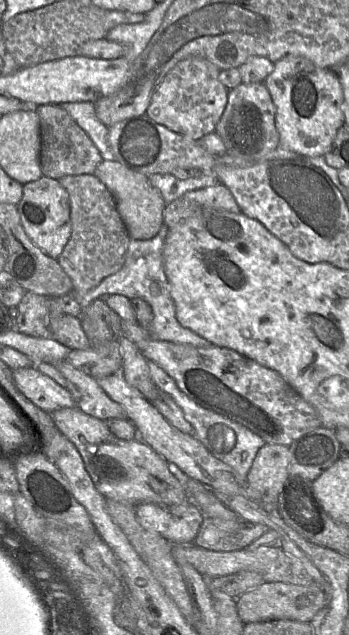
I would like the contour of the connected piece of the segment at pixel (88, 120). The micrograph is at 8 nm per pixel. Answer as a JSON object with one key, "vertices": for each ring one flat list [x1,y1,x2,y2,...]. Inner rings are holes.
{"vertices":[[69,102,56,105,66,110,88,134,104,160,116,160,108,143,109,127,96,116,95,102]]}

